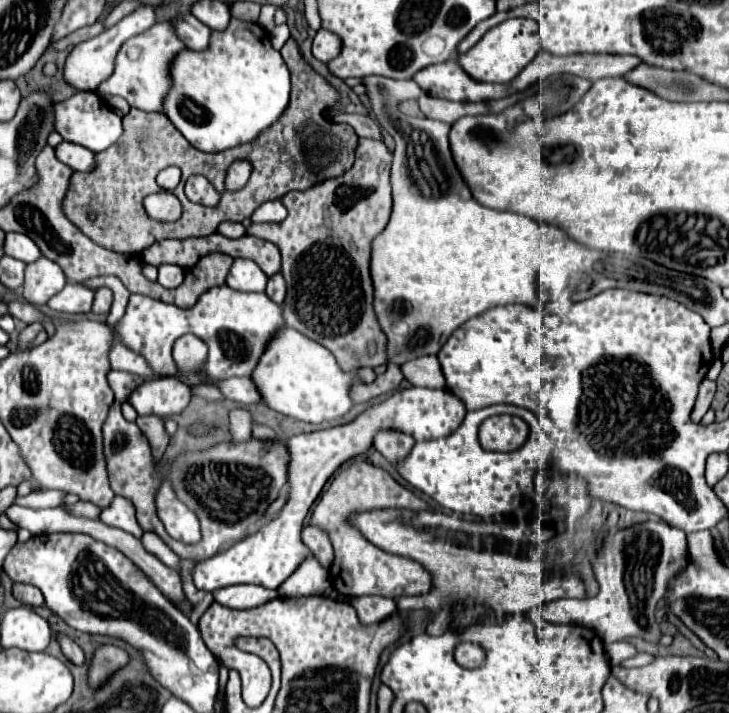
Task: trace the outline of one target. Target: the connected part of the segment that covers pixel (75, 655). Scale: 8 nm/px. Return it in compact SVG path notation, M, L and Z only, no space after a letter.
M56 632L54 636L56 636L56 640L58 640L60 648L62 648L62 654L64 654L72 664L82 664L82 662L84 662L84 652L82 652L82 648L80 648L68 634Z

